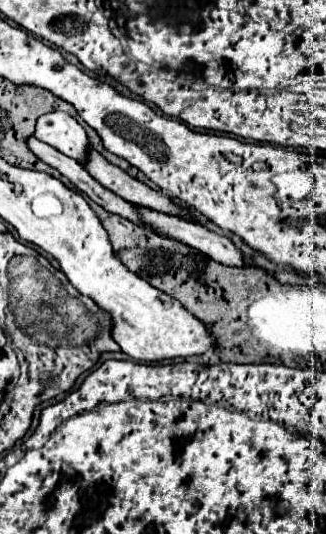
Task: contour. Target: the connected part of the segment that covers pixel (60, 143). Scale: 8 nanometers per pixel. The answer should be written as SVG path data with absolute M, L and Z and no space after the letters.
M63 111L41 115L35 123L35 137L77 161L85 159L85 151L89 147L85 129L69 113Z

